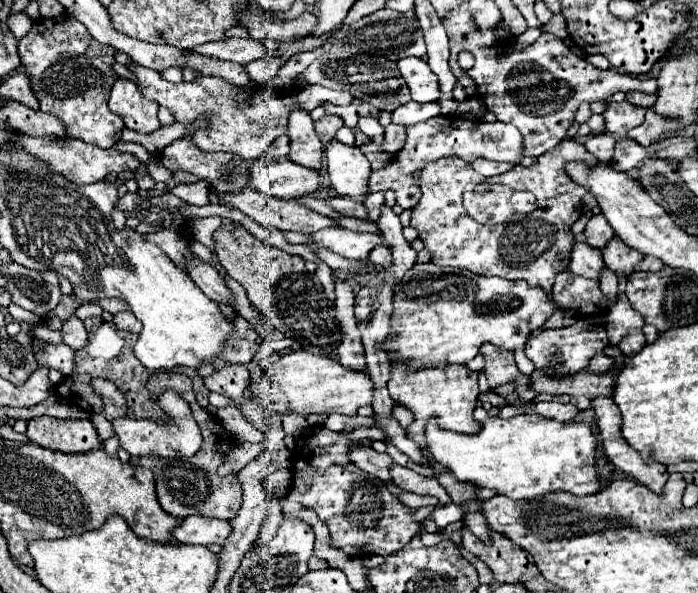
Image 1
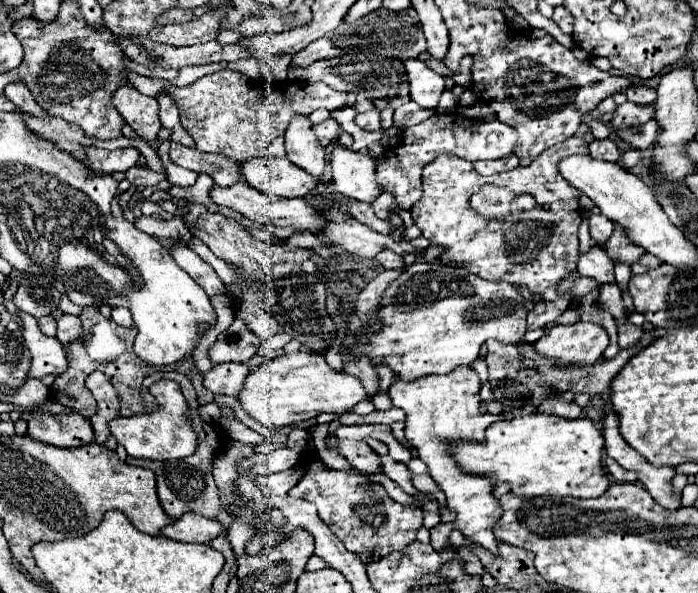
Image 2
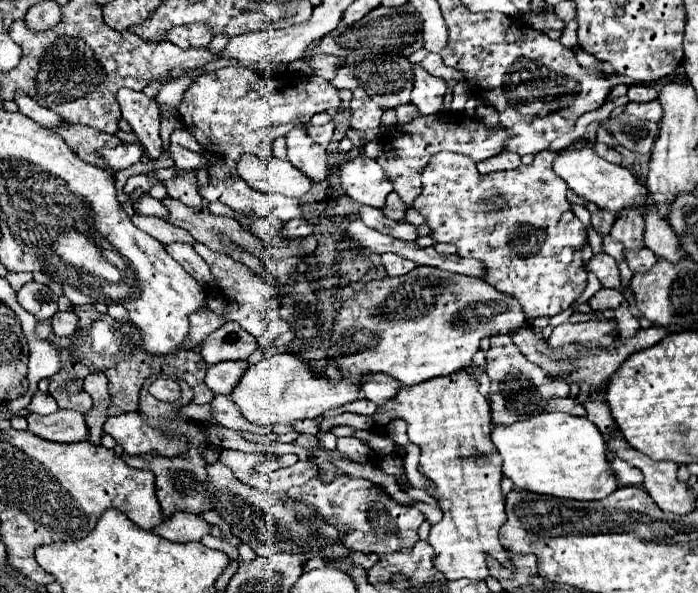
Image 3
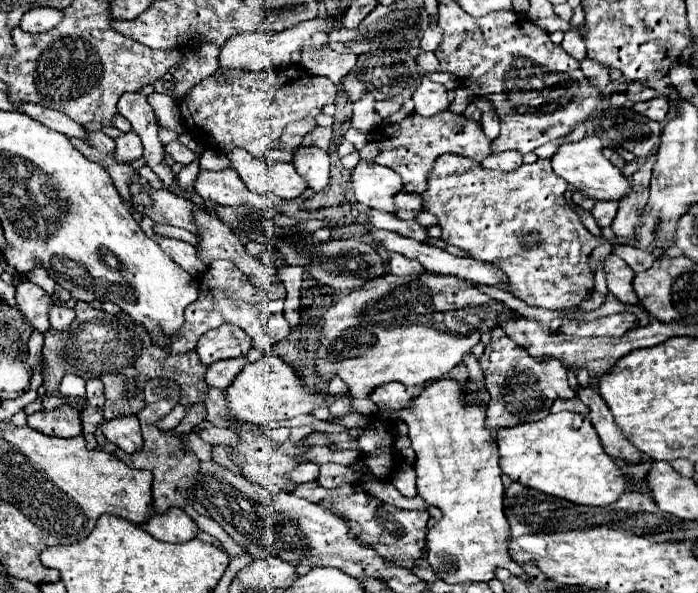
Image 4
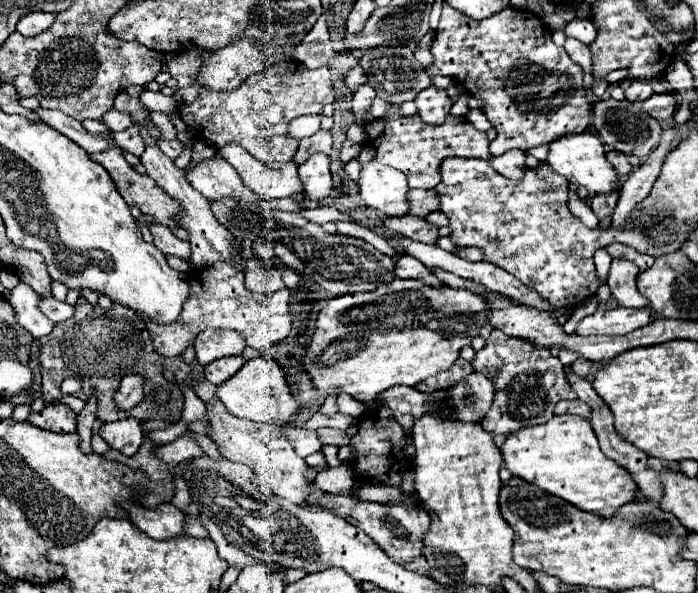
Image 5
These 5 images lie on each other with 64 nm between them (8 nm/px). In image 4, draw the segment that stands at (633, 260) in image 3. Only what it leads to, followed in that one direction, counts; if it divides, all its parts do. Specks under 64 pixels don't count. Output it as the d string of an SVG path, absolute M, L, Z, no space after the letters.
M628 244L616 246L616 254L618 254L622 260L626 260L634 272L648 270L648 268L654 264L654 260L656 260L656 256L654 256L652 252L646 252L646 250L642 250L642 248L628 246Z

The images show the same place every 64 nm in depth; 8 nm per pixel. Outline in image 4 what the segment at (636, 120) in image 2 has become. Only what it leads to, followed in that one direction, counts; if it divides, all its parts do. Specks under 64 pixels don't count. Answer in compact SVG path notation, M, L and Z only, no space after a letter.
M660 94L652 100L646 100L646 102L638 102L632 106L634 112L650 118L650 120L656 120L656 122L662 122L668 114L668 96L666 94Z

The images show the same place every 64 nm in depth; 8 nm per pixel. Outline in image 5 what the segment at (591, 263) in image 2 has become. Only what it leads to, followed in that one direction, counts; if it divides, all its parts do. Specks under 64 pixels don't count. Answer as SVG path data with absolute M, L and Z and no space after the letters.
M622 258L612 260L606 282L612 290L612 296L618 300L620 306L628 306L628 308L648 306L648 300L644 300L636 288L638 272L640 270L628 260L622 260Z

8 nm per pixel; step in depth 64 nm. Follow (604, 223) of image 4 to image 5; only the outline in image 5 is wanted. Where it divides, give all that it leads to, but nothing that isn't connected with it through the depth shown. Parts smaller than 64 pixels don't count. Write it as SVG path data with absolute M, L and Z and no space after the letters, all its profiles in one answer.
M594 196L592 202L590 202L590 208L594 210L596 218L602 220L602 218L612 216L616 202L618 202L618 196Z

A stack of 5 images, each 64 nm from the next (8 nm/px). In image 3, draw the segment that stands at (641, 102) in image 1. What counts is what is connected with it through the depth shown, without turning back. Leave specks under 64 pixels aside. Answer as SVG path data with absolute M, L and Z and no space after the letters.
M632 84L628 88L628 98L630 102L652 102L656 100L658 92L652 86L644 86L644 84Z

